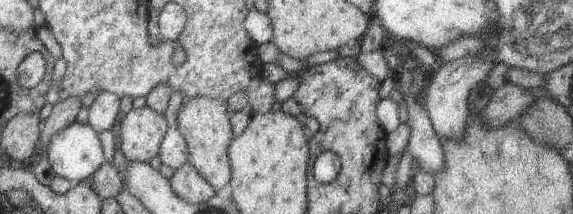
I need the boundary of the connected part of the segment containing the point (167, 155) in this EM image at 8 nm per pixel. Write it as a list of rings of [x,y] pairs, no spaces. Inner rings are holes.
[[[170,104],[163,112],[168,124],[157,154],[161,164],[169,166],[172,170],[176,170],[179,166],[188,162],[186,143],[176,128],[176,116],[174,114],[176,114],[174,104]]]

